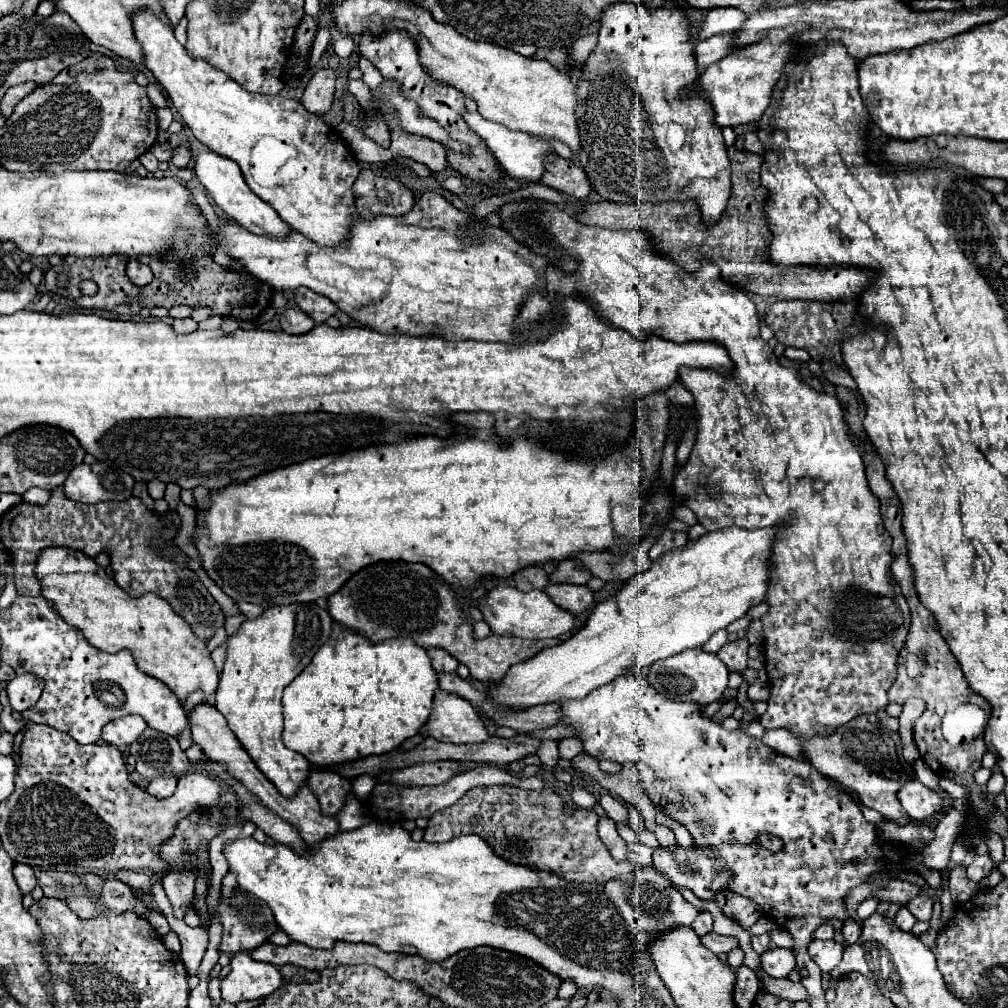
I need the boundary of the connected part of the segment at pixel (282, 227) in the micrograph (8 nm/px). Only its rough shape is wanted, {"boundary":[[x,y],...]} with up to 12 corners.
{"boundary":[[197,154],[195,176],[215,204],[257,236],[291,230],[233,160]]}

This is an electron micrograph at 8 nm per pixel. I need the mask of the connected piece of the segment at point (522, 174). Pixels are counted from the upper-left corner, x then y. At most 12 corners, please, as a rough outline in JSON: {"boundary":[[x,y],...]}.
{"boundary":[[465,112],[511,178],[537,182],[547,142]]}

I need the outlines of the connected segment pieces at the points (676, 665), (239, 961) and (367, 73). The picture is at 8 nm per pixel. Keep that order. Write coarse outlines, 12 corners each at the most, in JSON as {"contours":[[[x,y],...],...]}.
{"contours":[[[699,648],[657,660],[649,682],[671,700],[723,698],[729,670]],[[249,954],[221,980],[225,1002],[259,1000],[283,984],[279,968]],[[361,58],[359,68],[369,90],[379,88],[383,76],[375,66]]]}

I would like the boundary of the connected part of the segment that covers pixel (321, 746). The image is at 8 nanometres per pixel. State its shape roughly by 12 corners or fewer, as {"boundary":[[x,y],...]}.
{"boundary":[[335,622],[283,692],[317,766],[421,732],[437,676],[413,640]]}

